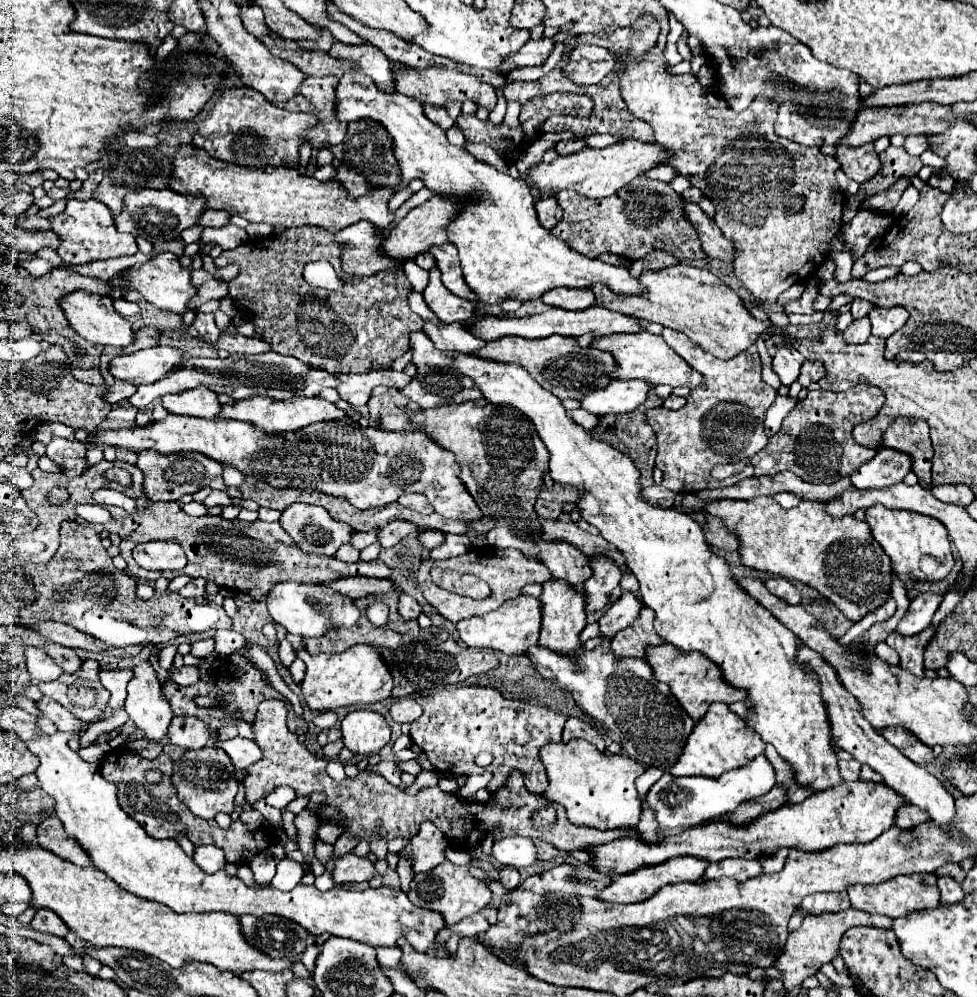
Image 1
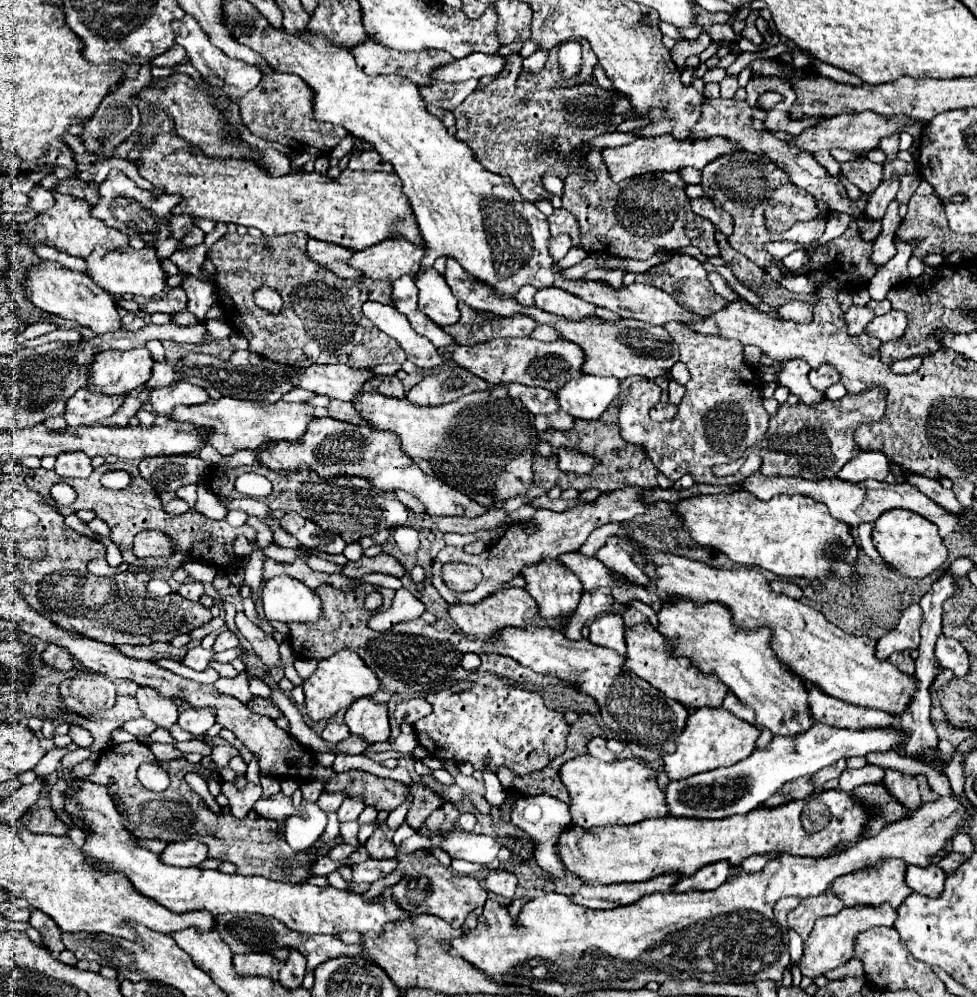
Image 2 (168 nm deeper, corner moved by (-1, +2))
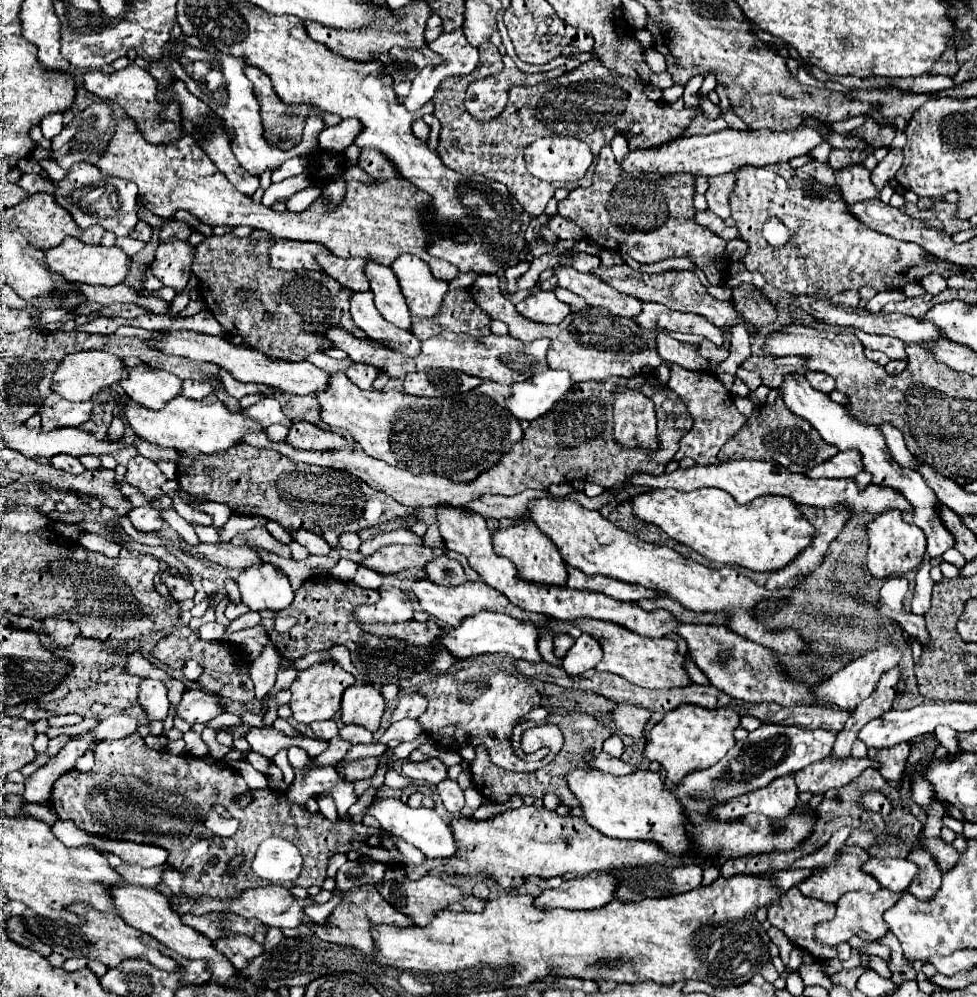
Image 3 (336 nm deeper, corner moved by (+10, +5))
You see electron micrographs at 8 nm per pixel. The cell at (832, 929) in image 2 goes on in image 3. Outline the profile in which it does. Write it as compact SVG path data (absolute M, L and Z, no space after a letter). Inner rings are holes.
M879 889L877 893L865 893L865 891L853 891L853 893L847 893L839 899L837 903L837 913L833 917L833 921L827 921L827 923L819 923L817 929L815 929L815 937L819 943L823 945L839 945L839 943L845 943L849 941L851 937L861 937L865 941L875 941L879 937L885 937L885 933L889 931L889 927L885 925L885 919L883 919L883 913L887 909L891 909L897 901L899 901L901 895L897 893L891 893L889 889Z

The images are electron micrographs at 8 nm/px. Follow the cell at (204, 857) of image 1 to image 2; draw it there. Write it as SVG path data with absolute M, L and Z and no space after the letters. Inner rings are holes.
M198 840L172 842L162 852L162 860L172 866L198 866L208 858L208 846Z

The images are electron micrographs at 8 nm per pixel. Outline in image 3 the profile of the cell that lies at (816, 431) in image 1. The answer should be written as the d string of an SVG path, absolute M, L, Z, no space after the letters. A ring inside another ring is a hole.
M779 393L777 401L773 405L761 405L755 407L753 413L749 415L747 423L741 427L741 433L735 433L723 447L721 453L717 455L719 461L729 461L729 459L757 459L757 461L777 461L785 469L793 473L805 473L813 465L819 465L827 461L829 457L837 455L839 449L833 445L827 445L821 441L819 433L803 421L803 417L797 417L787 409L783 403L783 397Z

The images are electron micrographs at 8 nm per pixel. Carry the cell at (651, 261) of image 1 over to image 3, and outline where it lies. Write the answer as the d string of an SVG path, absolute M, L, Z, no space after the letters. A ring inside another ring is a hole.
M599 265L591 273L595 273L601 281L611 285L619 293L625 293L625 295L631 295L631 297L637 297L637 299L649 301L649 303L661 303L661 305L665 305L667 309L673 309L673 311L701 315L721 331L727 331L727 329L731 329L735 325L745 325L751 337L757 333L753 325L747 325L743 321L743 317L739 317L739 313L735 311L731 301L719 301L719 299L711 297L705 291L705 287L699 283L697 275L691 273L691 271L667 271L667 273L659 273L659 275L647 275L647 273L633 271L629 265L613 265L613 267Z

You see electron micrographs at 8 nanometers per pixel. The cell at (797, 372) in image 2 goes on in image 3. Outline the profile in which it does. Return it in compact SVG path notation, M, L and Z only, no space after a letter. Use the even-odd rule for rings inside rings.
M787 375L783 385L779 387L783 391L785 397L785 405L799 417L807 419L817 433L821 435L821 439L829 445L835 445L837 449L855 449L861 453L861 461L863 461L863 471L871 473L871 483L879 485L879 487L891 487L895 491L899 491L901 495L905 495L905 499L913 505L913 513L903 513L903 519L907 523L913 523L917 527L923 529L925 537L927 537L927 555L929 557L937 557L941 553L945 553L947 549L951 549L955 545L955 537L945 529L941 517L937 517L937 505L941 505L935 497L935 493L925 485L923 477L913 471L913 469L905 469L901 465L897 465L885 445L883 435L879 433L877 427L873 425L861 425L853 415L849 415L849 411L839 405L833 403L829 399L829 395L815 391L809 381L803 375Z

